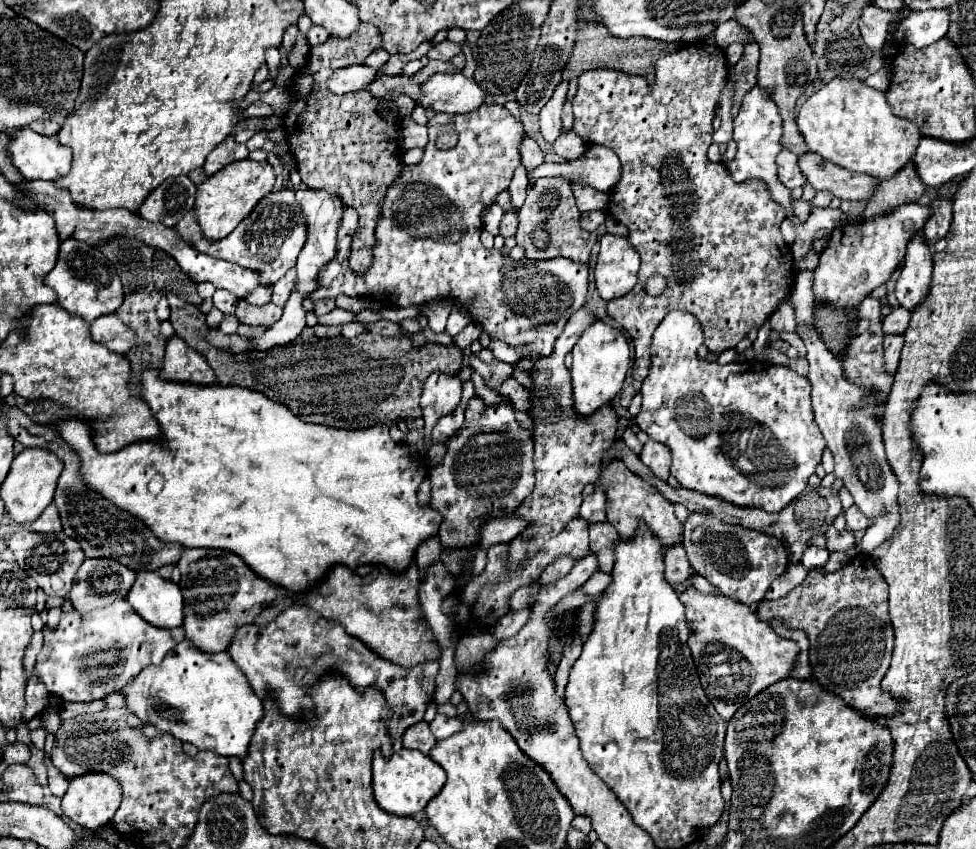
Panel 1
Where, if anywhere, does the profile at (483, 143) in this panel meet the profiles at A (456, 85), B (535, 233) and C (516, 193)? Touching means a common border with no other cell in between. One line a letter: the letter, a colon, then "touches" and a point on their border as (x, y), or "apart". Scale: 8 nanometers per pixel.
A: touches (460, 112)
B: touches (556, 258)
C: touches (512, 176)

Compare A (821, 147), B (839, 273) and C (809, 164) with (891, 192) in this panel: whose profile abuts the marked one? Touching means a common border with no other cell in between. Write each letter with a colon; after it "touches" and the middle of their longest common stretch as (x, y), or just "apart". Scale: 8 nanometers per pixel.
A: touches (896, 172)
B: touches (890, 210)
C: touches (874, 192)

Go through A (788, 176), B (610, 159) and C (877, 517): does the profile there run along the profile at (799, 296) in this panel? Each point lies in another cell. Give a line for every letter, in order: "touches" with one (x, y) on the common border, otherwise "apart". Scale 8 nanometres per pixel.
A: apart
B: apart
C: touches (806, 325)

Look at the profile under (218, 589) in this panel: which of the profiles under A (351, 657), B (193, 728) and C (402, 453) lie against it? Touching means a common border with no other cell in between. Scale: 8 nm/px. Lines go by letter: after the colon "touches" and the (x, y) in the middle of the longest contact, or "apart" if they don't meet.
A: touches (234, 632)
B: touches (201, 649)
C: touches (243, 560)

